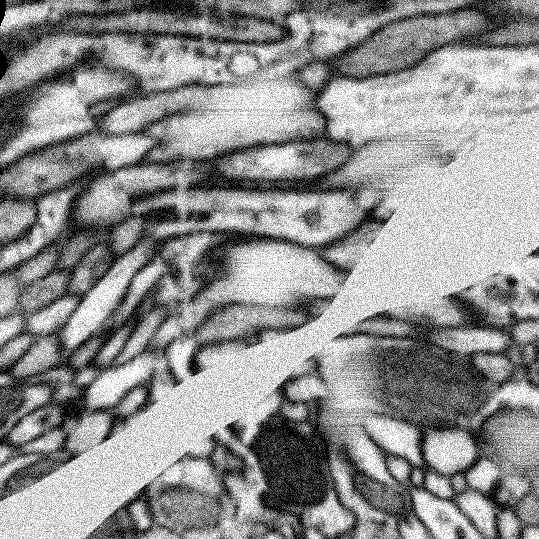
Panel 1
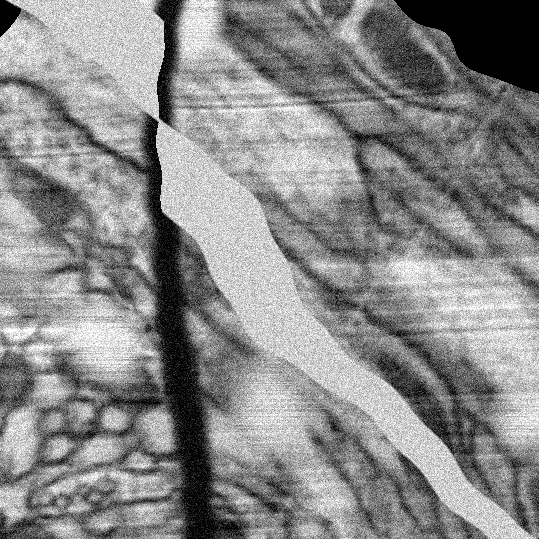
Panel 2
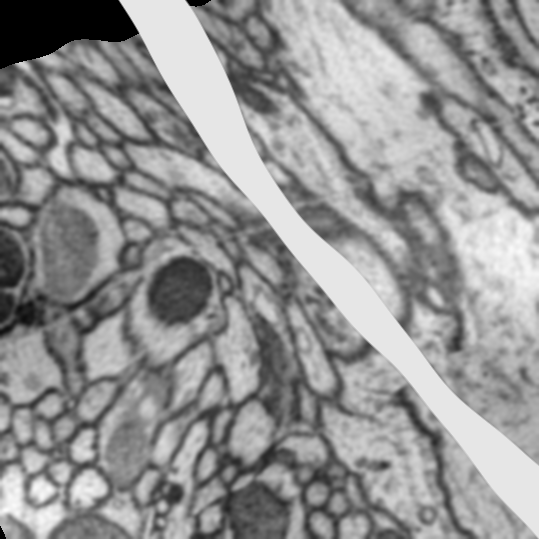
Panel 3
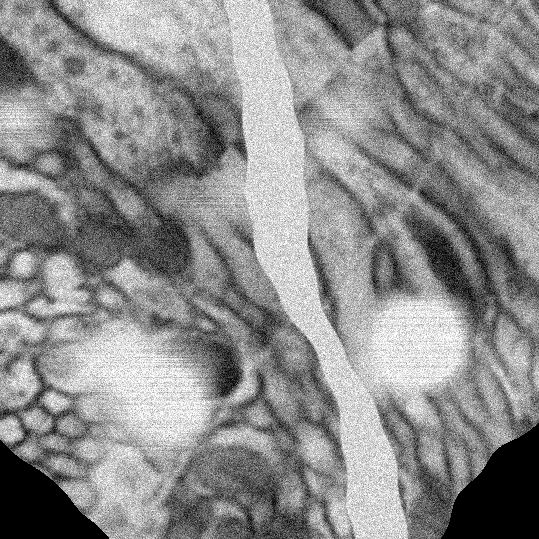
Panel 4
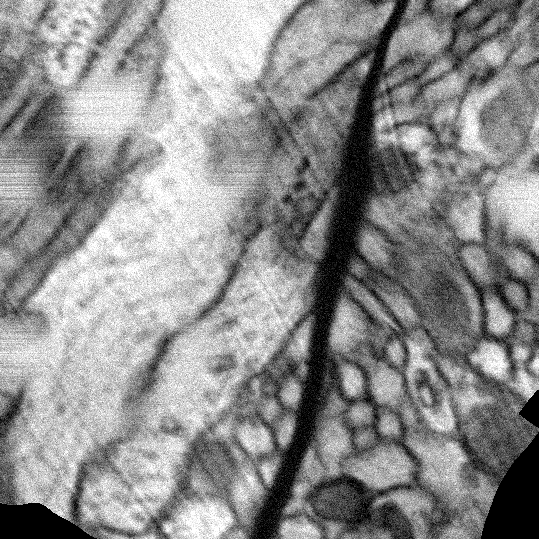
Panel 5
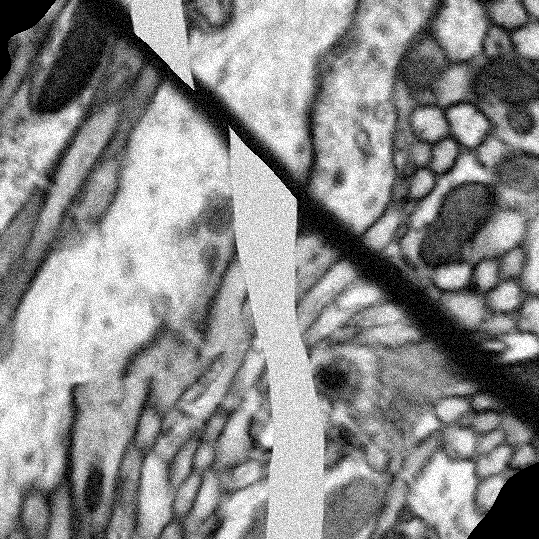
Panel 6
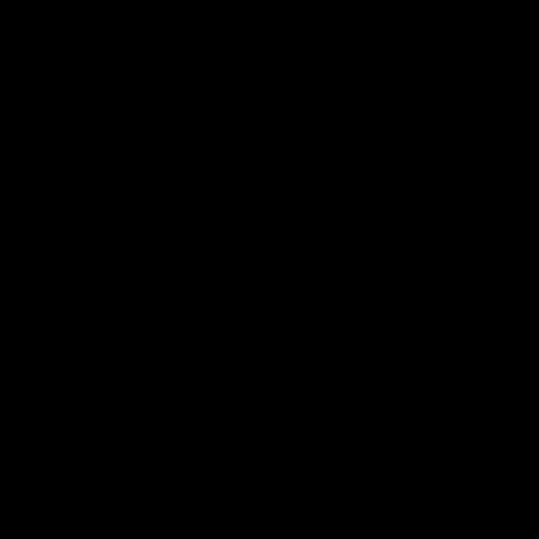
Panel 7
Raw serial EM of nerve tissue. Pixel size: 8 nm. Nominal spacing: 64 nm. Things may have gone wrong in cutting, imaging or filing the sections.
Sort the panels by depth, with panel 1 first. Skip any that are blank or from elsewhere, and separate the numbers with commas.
1, 4, 2, 3, 5, 6

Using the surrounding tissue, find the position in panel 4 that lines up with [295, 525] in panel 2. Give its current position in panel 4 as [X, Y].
[286, 356]

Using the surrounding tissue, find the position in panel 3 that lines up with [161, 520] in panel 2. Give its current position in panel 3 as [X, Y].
[158, 437]

